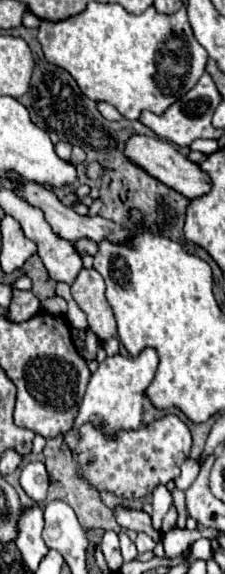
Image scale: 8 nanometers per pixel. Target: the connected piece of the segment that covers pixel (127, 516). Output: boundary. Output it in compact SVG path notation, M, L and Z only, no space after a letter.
M119 507L113 513L115 513L117 523L121 527L139 529L139 531L151 535L155 541L161 541L161 533L151 527L151 517L147 513L143 513L143 511L127 511L127 509L119 509Z

